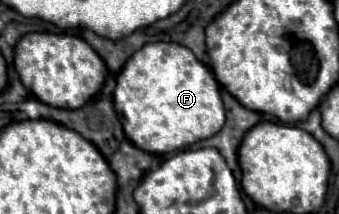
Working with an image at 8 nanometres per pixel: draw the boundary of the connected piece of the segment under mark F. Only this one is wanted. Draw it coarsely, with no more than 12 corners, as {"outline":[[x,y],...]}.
{"outline":[[153,42],[117,76],[127,138],[151,154],[225,124],[219,82]]}

